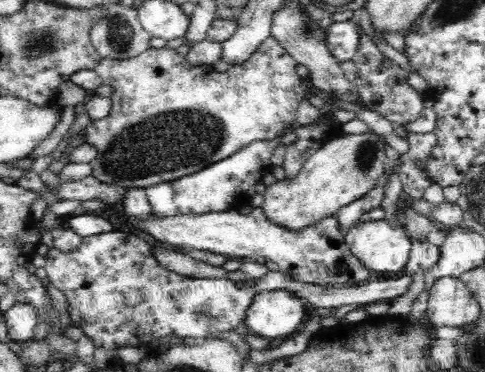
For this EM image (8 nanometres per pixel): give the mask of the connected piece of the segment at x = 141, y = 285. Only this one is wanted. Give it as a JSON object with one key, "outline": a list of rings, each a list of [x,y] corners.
{"outline":[[[120,229],[108,233],[92,234],[83,237],[81,244],[74,250],[65,252],[56,248],[48,250],[46,258],[46,277],[51,284],[59,289],[65,296],[68,327],[80,328],[84,335],[92,338],[94,347],[105,347],[106,349],[118,349],[118,347],[147,346],[153,340],[163,337],[193,337],[200,341],[210,338],[212,333],[220,331],[232,331],[240,323],[243,323],[245,313],[256,294],[263,291],[284,289],[298,296],[300,301],[309,307],[342,307],[342,305],[365,305],[383,301],[385,298],[393,300],[402,295],[413,281],[413,276],[403,271],[396,275],[380,275],[371,280],[371,283],[364,287],[341,287],[341,285],[321,286],[316,284],[303,283],[292,279],[280,271],[269,271],[264,278],[258,278],[254,282],[246,281],[238,286],[228,278],[205,278],[180,276],[178,273],[169,272],[161,268],[149,251],[149,245],[142,238],[135,234],[122,232]]]}

